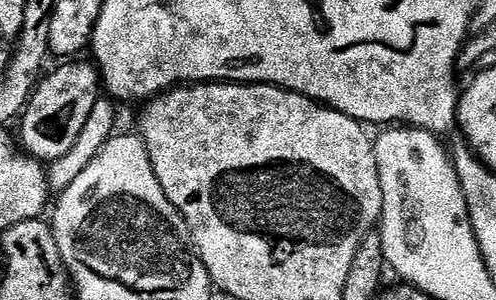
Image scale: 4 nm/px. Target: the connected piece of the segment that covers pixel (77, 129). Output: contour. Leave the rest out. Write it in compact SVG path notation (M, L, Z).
M83 60L64 61L51 75L47 74L35 86L30 102L21 115L23 127L20 128L18 137L21 139L22 149L44 164L50 164L65 156L65 152L69 152L69 148L77 144L77 136L81 136L81 128L85 128L85 120L89 120L89 112L93 112L93 104L101 100L101 79L98 69L90 61L87 61L88 63L79 61Z

